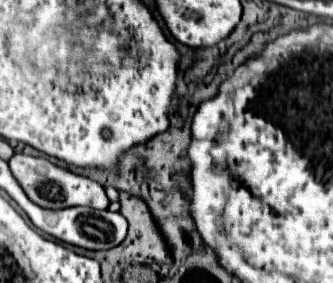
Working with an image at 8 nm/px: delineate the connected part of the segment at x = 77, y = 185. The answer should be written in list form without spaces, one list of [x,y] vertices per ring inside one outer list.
[[[16,153],[10,159],[10,171],[16,177],[16,181],[22,185],[28,199],[32,203],[40,205],[40,207],[64,209],[64,207],[86,205],[86,207],[92,207],[92,209],[108,209],[108,205],[110,205],[110,199],[106,197],[106,191],[104,191],[102,185],[98,185],[96,181],[92,181],[88,177],[82,177],[82,175],[70,173],[66,169],[60,169],[44,157],[30,157],[30,155]]]

